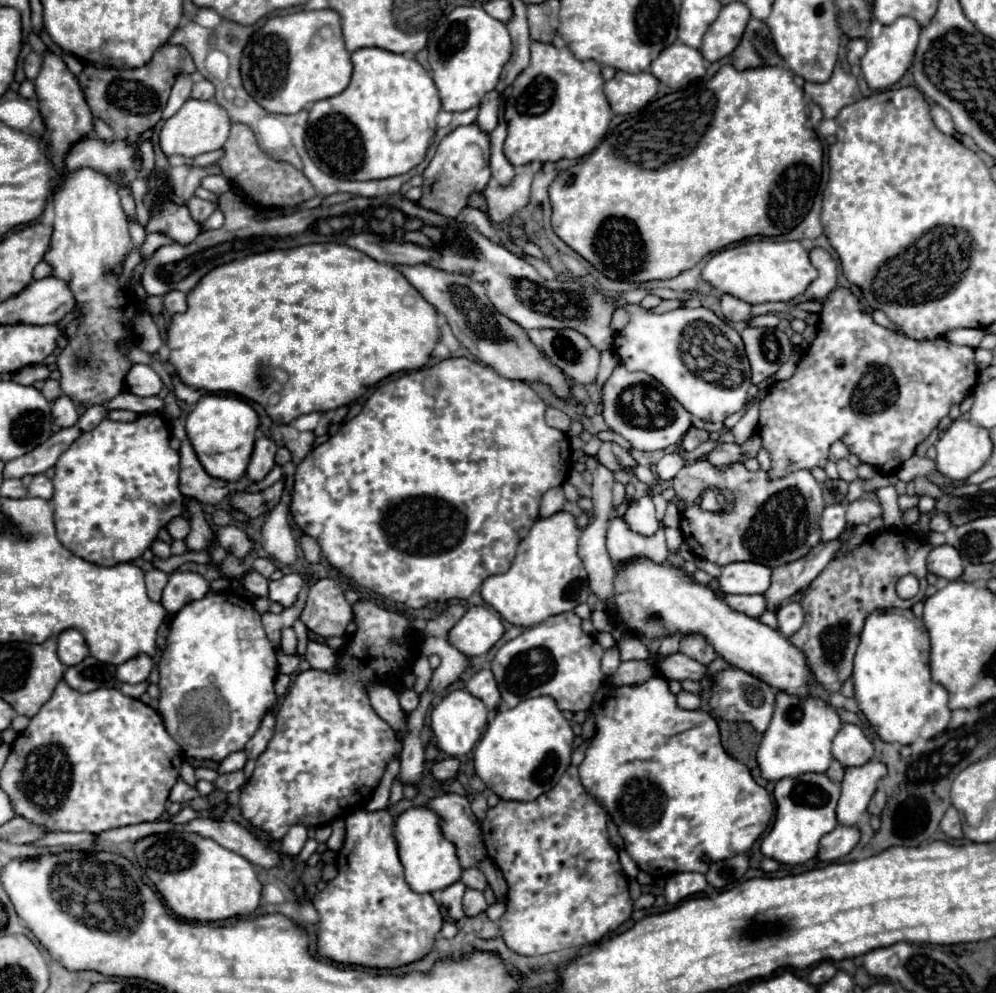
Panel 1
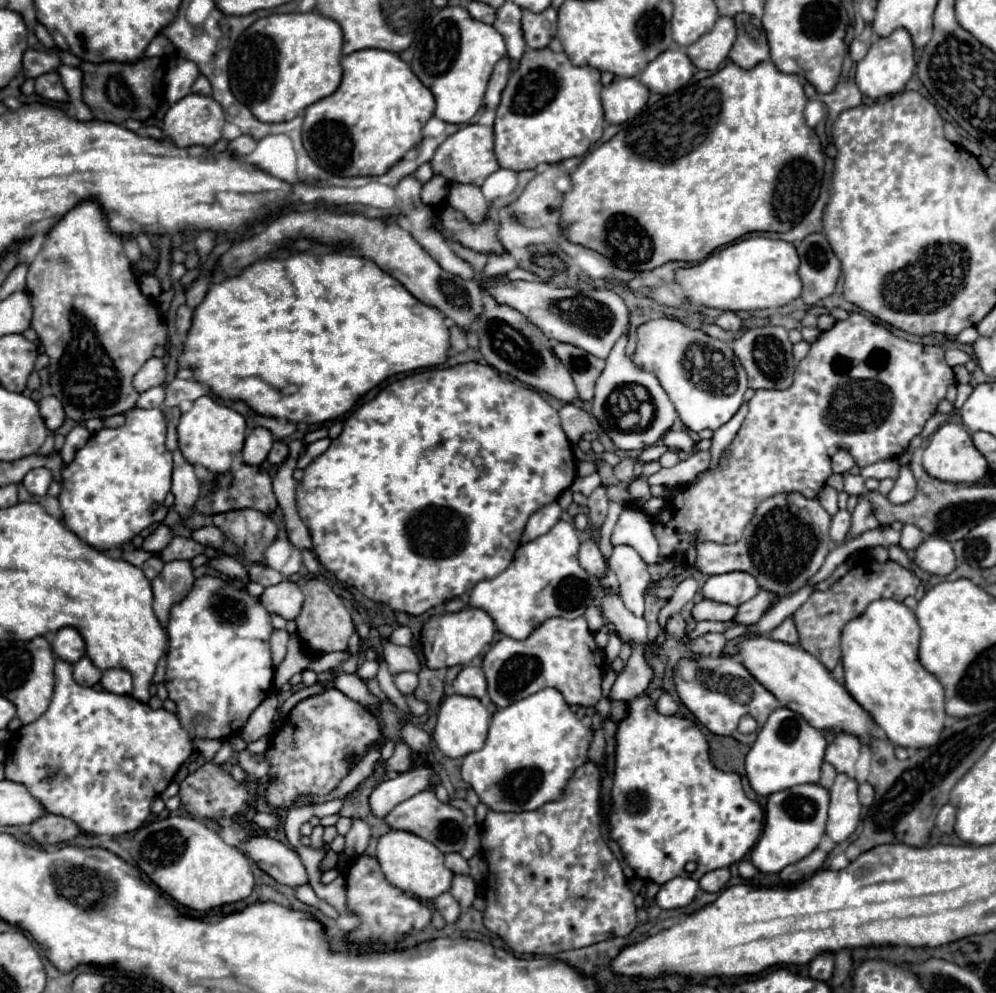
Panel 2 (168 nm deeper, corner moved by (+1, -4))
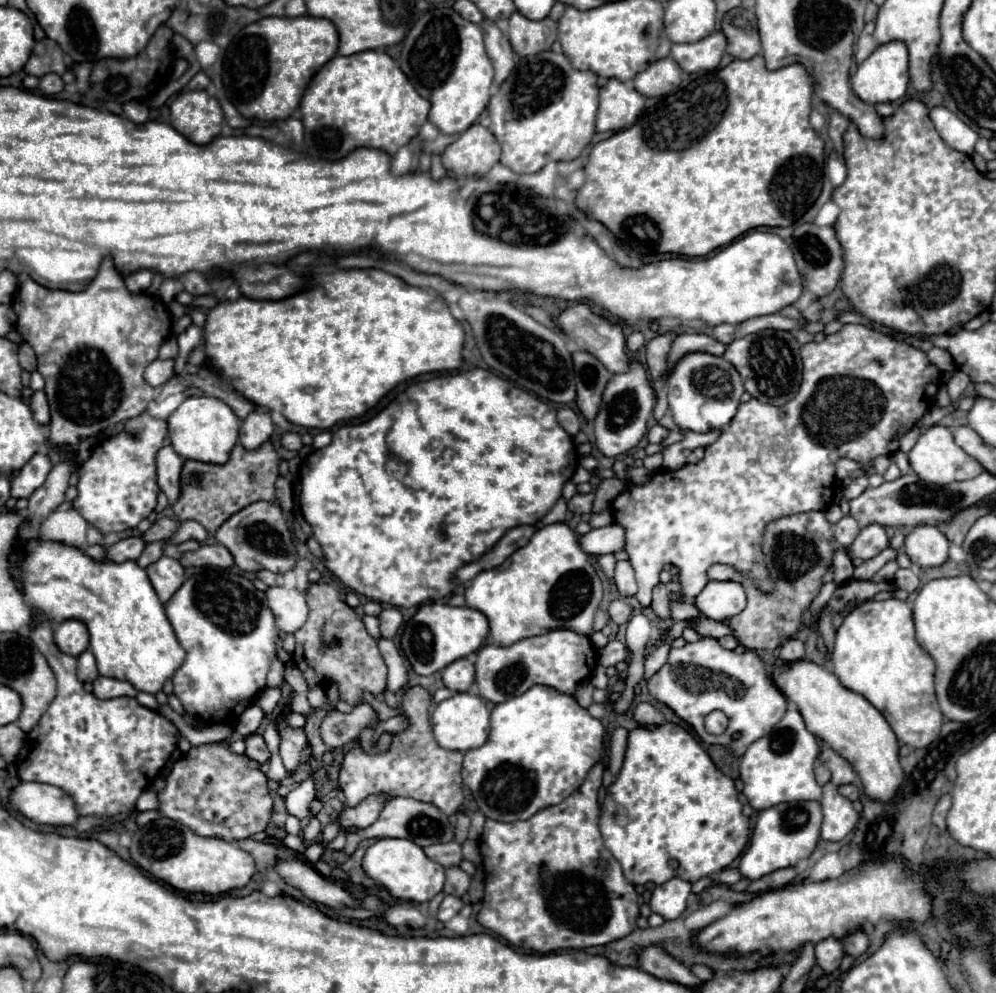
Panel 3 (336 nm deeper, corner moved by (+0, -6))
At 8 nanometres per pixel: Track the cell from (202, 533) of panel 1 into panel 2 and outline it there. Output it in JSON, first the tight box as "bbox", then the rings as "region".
{"bbox":[171,450,201,516],"region":[[[181,450],[173,452],[173,476],[171,476],[171,492],[175,496],[173,508],[179,516],[189,516],[195,510],[195,502],[201,494],[201,482],[193,472],[193,466],[183,458]]]}

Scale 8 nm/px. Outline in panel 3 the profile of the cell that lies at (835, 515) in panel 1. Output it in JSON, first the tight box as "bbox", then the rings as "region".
{"bbox":[834,516,860,548],"region":[[[844,516],[844,518],[836,524],[836,528],[834,528],[834,538],[836,538],[844,548],[848,548],[848,546],[852,544],[852,540],[856,538],[858,532],[860,532],[860,528],[858,528],[856,520],[854,520],[852,516]]]}

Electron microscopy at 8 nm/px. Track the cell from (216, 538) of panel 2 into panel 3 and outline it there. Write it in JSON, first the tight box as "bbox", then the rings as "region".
{"bbox":[170,522,208,544],"region":[[[182,522],[180,524],[180,530],[176,530],[176,534],[170,538],[172,544],[178,544],[178,542],[186,542],[186,540],[198,540],[198,542],[204,542],[208,538],[208,532],[204,530],[204,526],[200,526],[198,522]]]}

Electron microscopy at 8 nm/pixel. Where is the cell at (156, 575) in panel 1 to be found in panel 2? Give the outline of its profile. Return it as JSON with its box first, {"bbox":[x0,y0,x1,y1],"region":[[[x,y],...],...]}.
{"bbox":[141,556,163,580],"region":[[[151,556],[151,558],[147,558],[147,560],[143,562],[143,566],[141,566],[143,574],[145,574],[149,580],[153,580],[153,578],[161,572],[161,568],[163,568],[163,562],[161,562],[159,556]]]}

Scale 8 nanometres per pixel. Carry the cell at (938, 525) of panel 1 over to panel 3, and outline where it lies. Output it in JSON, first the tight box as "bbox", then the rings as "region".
{"bbox":[854,548,898,580],"region":[[[886,548],[878,556],[874,556],[874,558],[866,560],[866,562],[862,562],[860,566],[856,566],[854,568],[854,578],[856,580],[868,580],[868,578],[872,578],[886,562],[896,560],[896,556],[898,556],[898,550],[896,548]]]}

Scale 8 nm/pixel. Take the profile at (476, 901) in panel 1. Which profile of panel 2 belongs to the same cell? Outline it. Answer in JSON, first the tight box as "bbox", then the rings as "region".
{"bbox":[449,874,475,910],"region":[[[455,874],[449,892],[459,902],[459,906],[463,910],[467,910],[473,904],[473,900],[475,900],[475,882],[473,882],[471,876],[459,876],[459,874]]]}

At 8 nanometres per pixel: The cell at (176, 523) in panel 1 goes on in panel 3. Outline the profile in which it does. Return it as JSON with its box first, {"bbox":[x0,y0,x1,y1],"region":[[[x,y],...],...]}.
{"bbox":[106,536,146,562],"region":[[[132,536],[132,538],[124,538],[120,542],[116,542],[114,546],[108,548],[106,552],[106,560],[112,562],[126,562],[126,560],[138,560],[138,556],[142,554],[146,546],[146,540],[140,536]]]}

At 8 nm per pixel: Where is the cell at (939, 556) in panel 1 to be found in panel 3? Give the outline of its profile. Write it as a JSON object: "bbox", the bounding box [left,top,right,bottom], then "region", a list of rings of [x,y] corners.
{"bbox":[904,526,950,568],"region":[[[916,526],[908,532],[904,552],[920,568],[936,568],[948,560],[950,542],[936,526]]]}

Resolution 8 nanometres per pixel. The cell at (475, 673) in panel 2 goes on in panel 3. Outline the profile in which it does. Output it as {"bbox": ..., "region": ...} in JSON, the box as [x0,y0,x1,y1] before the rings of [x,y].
{"bbox":[442,658,476,692],"region":[[[460,658],[444,668],[442,672],[444,686],[454,692],[468,692],[470,686],[476,682],[476,668],[474,662],[468,658]]]}

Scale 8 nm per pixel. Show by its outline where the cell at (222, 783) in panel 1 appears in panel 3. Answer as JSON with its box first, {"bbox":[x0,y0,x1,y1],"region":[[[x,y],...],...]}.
{"bbox":[246,734,270,764],"region":[[[252,734],[246,738],[246,756],[250,760],[256,760],[258,764],[264,764],[270,760],[270,750],[260,734]]]}

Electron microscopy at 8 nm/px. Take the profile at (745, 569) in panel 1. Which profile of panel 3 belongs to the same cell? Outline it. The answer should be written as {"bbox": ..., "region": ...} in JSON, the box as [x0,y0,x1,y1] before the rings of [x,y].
{"bbox":[696,582,746,620],"region":[[[708,582],[696,596],[696,606],[706,618],[724,620],[740,614],[746,606],[746,592],[740,582]]]}

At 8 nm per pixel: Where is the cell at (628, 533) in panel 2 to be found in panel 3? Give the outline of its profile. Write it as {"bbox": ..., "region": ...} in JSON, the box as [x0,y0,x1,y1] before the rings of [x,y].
{"bbox":[580,524,626,554],"region":[[[620,524],[594,528],[590,534],[580,536],[580,546],[588,554],[614,554],[614,552],[620,552],[626,546],[624,528]]]}

